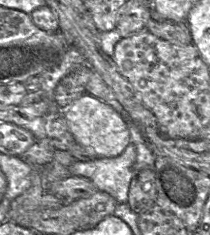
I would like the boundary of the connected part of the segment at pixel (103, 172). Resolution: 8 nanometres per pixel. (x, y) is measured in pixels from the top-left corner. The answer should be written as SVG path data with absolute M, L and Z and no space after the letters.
M130 143L118 156L87 162L75 161L68 167L68 177L90 179L100 191L105 191L118 203L127 203L131 180L135 175L137 151Z

